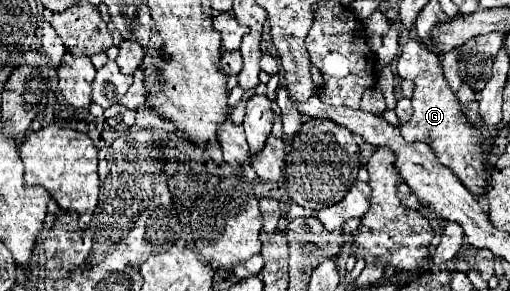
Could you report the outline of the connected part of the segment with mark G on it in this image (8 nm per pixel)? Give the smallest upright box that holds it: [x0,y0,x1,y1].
[396,59,486,195]

